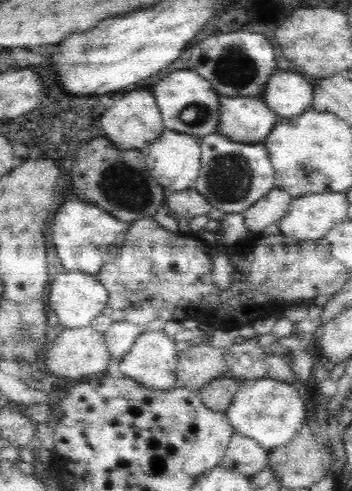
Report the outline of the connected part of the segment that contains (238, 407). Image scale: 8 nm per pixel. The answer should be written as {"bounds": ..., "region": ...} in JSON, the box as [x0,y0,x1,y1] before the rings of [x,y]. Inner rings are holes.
{"bounds":[224,378,310,450],"region":[[[271,378],[243,379],[224,413],[236,433],[249,436],[271,450],[286,444],[306,424],[310,413],[303,395],[302,389],[284,381]]]}

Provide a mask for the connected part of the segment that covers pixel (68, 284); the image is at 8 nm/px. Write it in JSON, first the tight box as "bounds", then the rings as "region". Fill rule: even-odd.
{"bounds":[48,272,109,328],"region":[[[59,272],[50,284],[50,293],[48,294],[48,306],[56,312],[60,318],[60,324],[66,328],[80,328],[88,326],[92,320],[104,313],[104,308],[108,306],[109,292],[96,279],[96,275],[88,272]]]}

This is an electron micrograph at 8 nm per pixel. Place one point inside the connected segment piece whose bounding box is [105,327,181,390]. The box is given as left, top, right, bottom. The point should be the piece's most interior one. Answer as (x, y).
(152, 361)

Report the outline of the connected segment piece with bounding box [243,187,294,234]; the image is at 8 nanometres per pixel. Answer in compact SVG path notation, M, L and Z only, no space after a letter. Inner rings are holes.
M274 187L267 196L243 213L246 227L250 232L260 234L260 231L273 223L278 223L288 213L293 200L288 192Z

